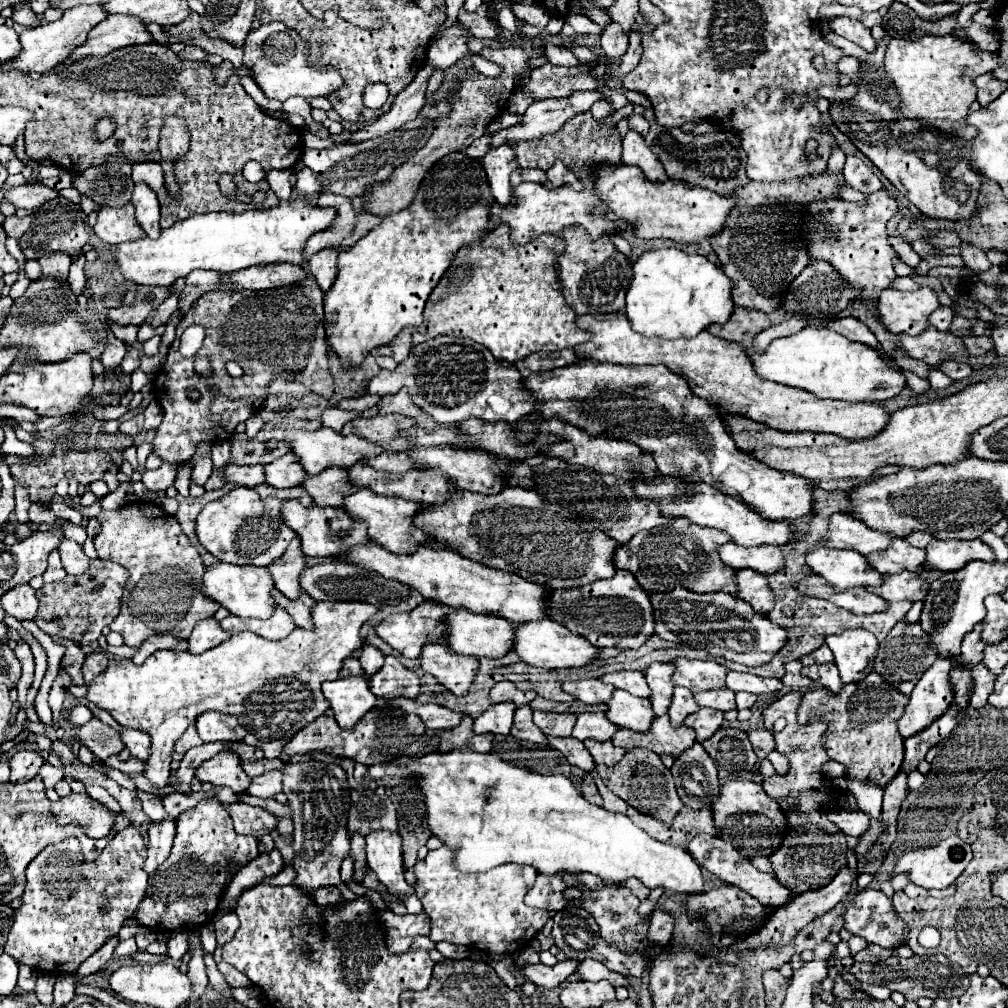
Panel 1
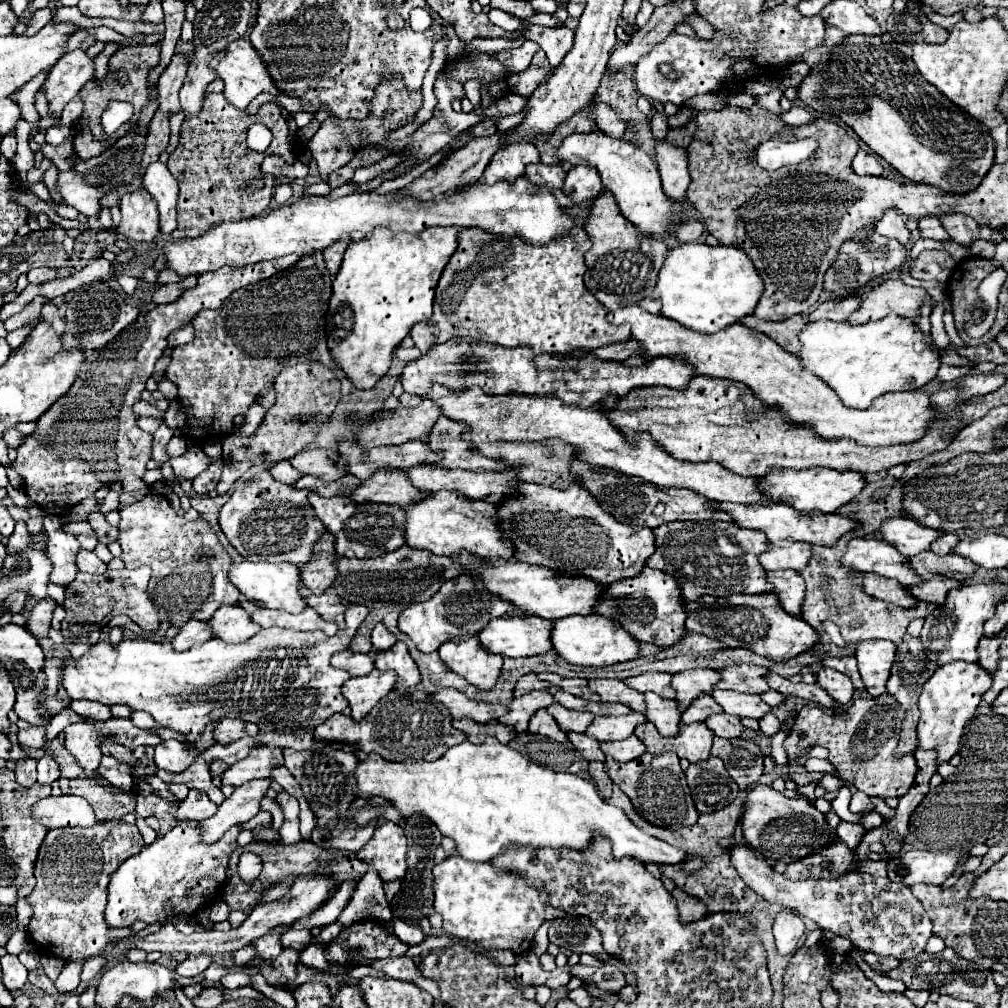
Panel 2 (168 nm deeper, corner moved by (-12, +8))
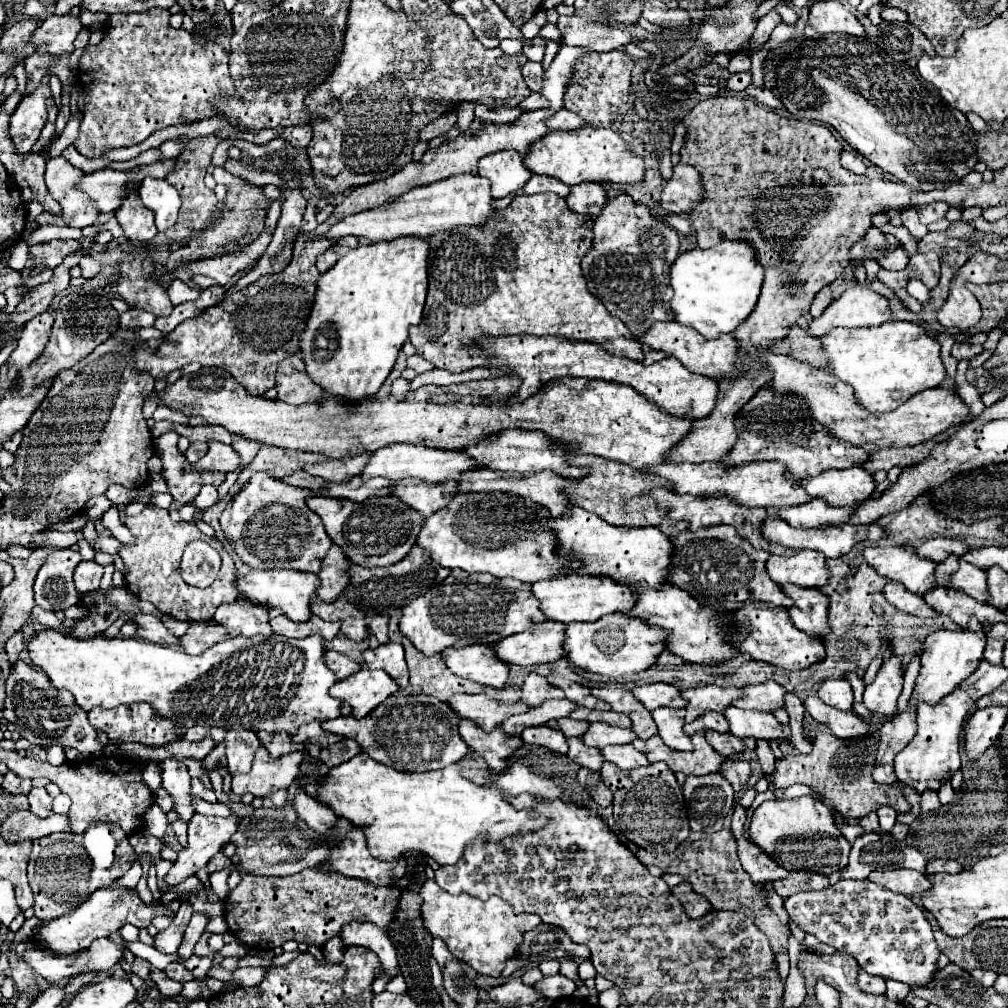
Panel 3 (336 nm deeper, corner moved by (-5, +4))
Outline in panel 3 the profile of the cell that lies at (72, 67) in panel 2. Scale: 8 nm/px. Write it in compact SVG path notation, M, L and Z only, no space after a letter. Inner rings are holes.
M41 82L33 94L23 96L15 114L11 116L9 132L19 152L31 152L31 146L41 136L47 122L47 100L53 98L49 82Z

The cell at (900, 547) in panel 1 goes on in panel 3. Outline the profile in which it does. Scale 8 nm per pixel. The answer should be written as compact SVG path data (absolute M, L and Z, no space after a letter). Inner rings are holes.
M961 560L959 570L953 576L949 576L949 586L969 594L971 598L975 598L979 602L985 602L985 592L987 592L985 580L987 580L985 570L981 570L977 566L971 566L969 562Z

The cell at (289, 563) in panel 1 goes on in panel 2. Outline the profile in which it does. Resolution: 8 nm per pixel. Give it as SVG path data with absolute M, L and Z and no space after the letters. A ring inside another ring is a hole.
M326 532L316 544L314 560L298 566L302 572L302 584L308 586L314 594L324 594L336 578L336 560L338 556L334 550L334 536Z

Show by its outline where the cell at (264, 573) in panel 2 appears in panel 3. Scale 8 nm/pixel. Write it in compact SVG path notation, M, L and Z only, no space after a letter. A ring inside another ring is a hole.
M251 570L249 574L239 576L235 586L237 586L237 592L245 600L253 604L265 604L271 608L279 608L289 620L305 622L311 616L309 600L317 588L317 576L309 572L297 572L297 570Z

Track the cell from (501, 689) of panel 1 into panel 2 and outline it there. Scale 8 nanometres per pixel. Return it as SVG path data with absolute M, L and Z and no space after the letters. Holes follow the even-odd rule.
M526 674L526 676L522 676L522 678L518 680L516 690L514 690L514 696L516 696L516 698L520 698L520 696L524 696L524 694L532 692L532 690L546 690L546 692L554 694L554 692L556 692L556 690L560 690L560 688L558 688L558 686L554 686L554 684L550 684L550 682L542 682L542 680L538 680L538 676L536 676L536 674Z

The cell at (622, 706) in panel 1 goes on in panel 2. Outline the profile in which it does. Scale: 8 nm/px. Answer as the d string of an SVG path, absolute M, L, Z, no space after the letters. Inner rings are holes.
M646 692L644 698L648 702L646 716L658 728L658 732L662 736L676 736L678 724L682 718L682 714L678 712L676 700L666 700L666 698L652 694L652 692Z

